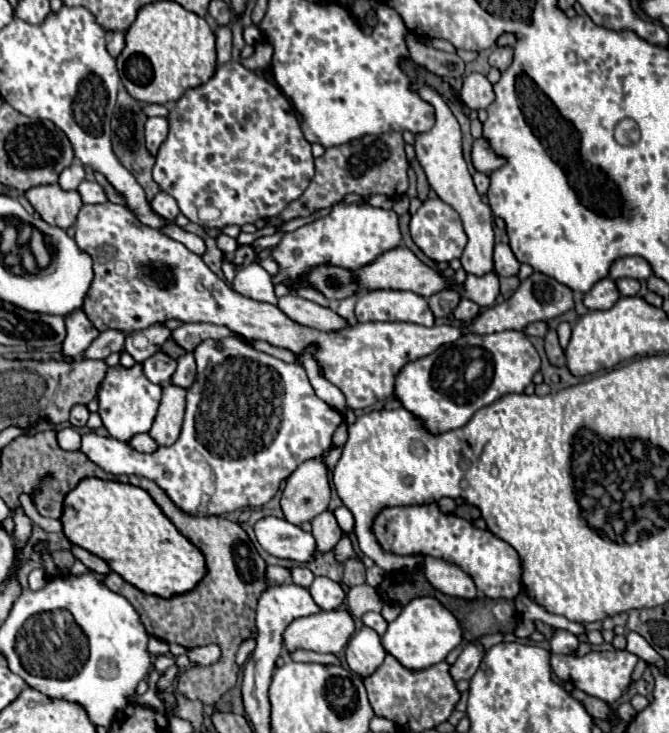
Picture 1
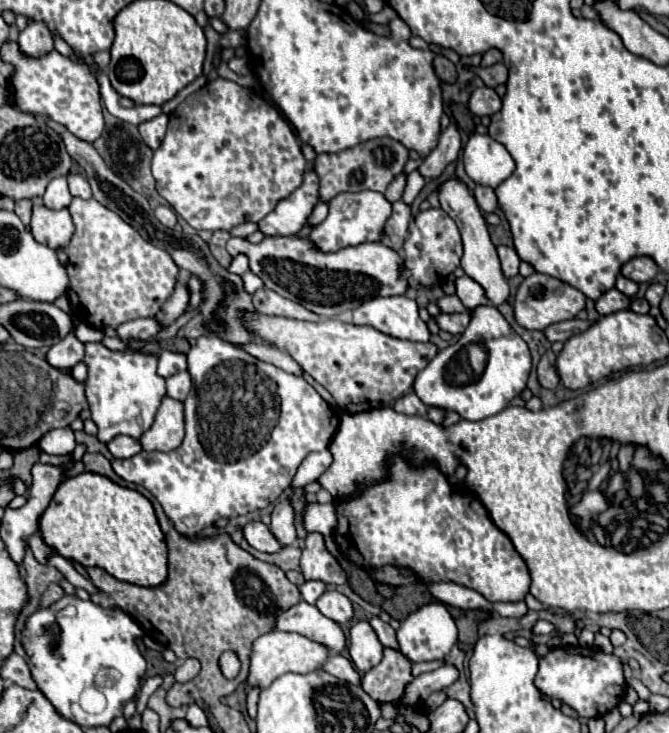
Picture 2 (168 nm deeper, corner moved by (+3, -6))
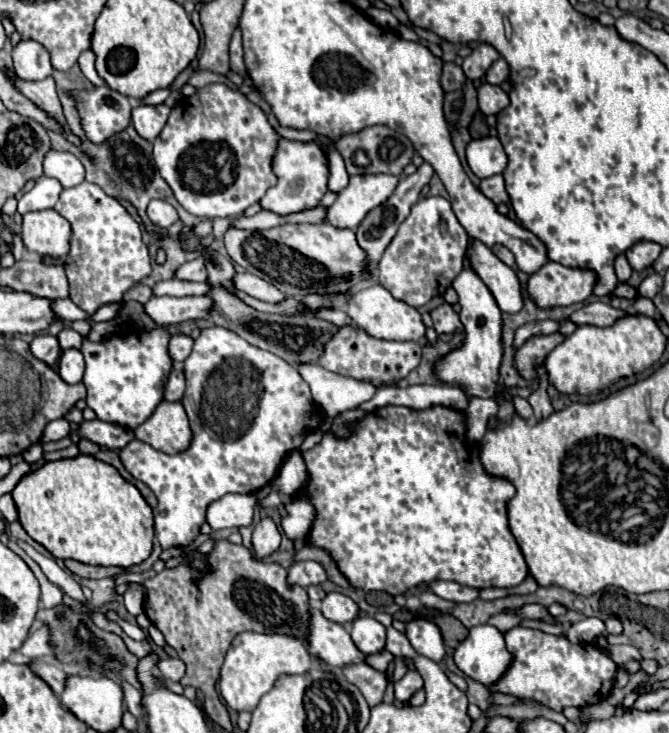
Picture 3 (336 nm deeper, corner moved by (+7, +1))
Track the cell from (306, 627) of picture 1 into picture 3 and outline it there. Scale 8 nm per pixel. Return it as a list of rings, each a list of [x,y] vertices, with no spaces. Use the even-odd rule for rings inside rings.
[[[242,632],[234,638],[220,676],[220,694],[228,708],[232,710],[248,710],[252,712],[260,698],[272,690],[276,678],[280,674],[304,674],[312,668],[312,656],[308,648],[294,636],[284,634],[258,634],[258,632]]]

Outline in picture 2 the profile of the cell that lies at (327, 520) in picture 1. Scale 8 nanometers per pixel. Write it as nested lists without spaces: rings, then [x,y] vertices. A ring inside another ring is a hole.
[[[310,533],[306,537],[306,549],[302,551],[300,569],[306,581],[322,581],[326,585],[346,583],[346,573],[342,571],[338,561],[326,551],[320,533]]]

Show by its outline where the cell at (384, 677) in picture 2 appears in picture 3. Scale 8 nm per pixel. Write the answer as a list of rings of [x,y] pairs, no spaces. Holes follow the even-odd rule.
[[[382,650],[378,654],[370,654],[366,658],[366,664],[372,666],[374,670],[378,670],[378,672],[384,672],[390,666],[390,662],[394,662],[394,656],[388,650]]]

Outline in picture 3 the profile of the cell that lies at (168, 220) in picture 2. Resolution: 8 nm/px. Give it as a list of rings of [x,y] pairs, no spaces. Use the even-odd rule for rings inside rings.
[[[152,200],[148,204],[148,218],[156,228],[166,230],[168,226],[172,226],[178,220],[178,214],[176,214],[174,206],[168,204],[166,200]]]

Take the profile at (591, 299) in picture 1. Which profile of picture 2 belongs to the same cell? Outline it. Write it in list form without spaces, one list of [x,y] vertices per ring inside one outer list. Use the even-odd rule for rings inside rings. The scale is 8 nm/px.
[[[616,289],[606,291],[596,301],[596,309],[598,309],[600,315],[610,315],[610,313],[616,313],[616,311],[622,311],[622,309],[628,309],[628,307],[630,307],[630,297],[626,297],[624,293],[620,293]]]

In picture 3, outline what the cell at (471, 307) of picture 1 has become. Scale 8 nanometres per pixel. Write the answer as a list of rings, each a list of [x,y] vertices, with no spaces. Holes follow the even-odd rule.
[[[442,304],[442,306],[438,306],[438,308],[434,308],[432,312],[430,312],[430,316],[432,316],[432,320],[434,320],[434,330],[438,332],[438,334],[454,334],[456,330],[460,330],[460,318],[458,318],[458,314],[452,310],[452,306],[450,304]]]

